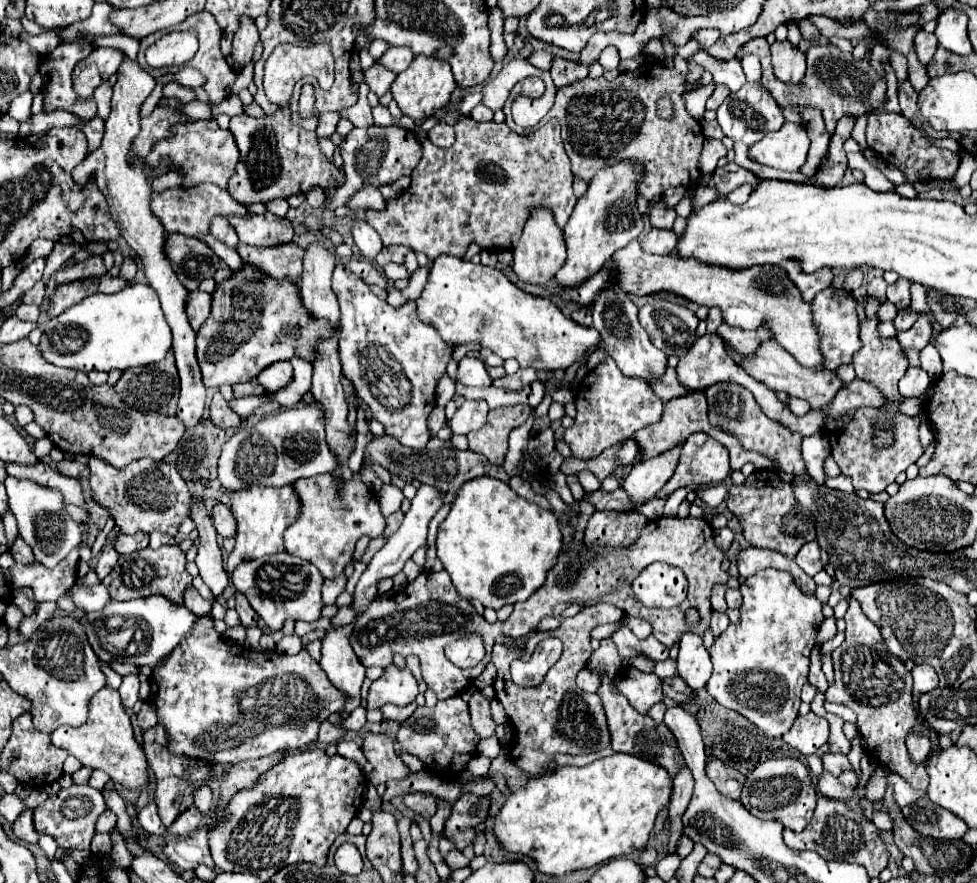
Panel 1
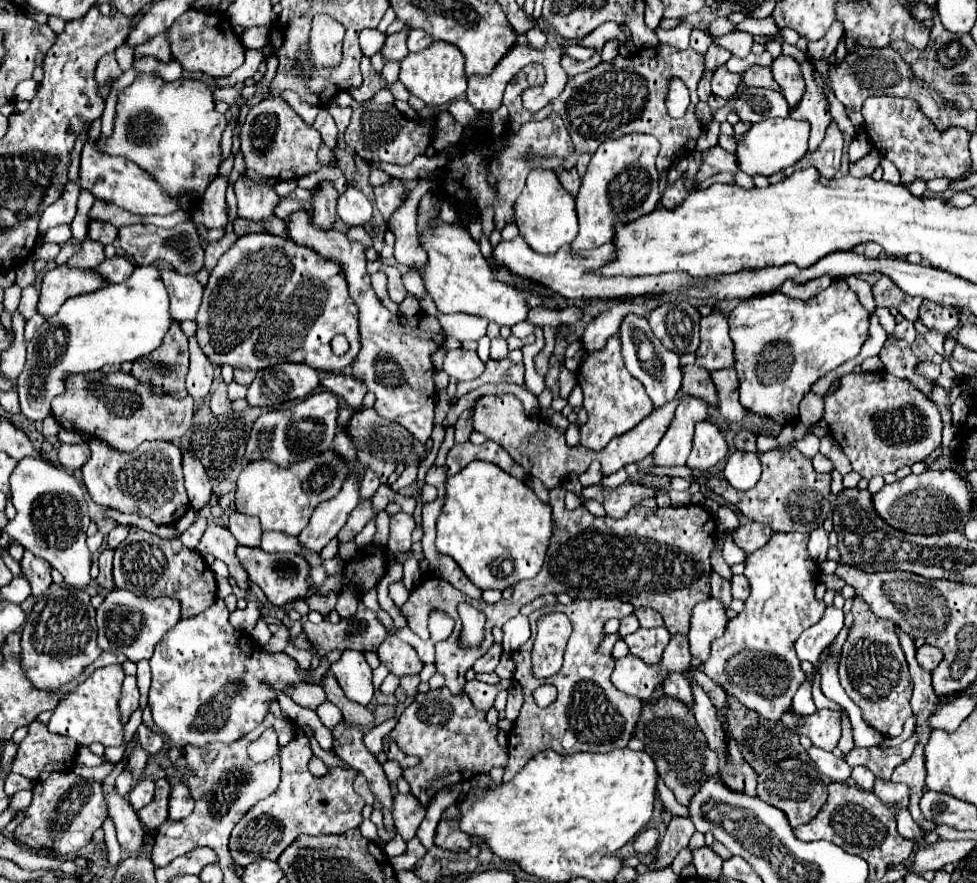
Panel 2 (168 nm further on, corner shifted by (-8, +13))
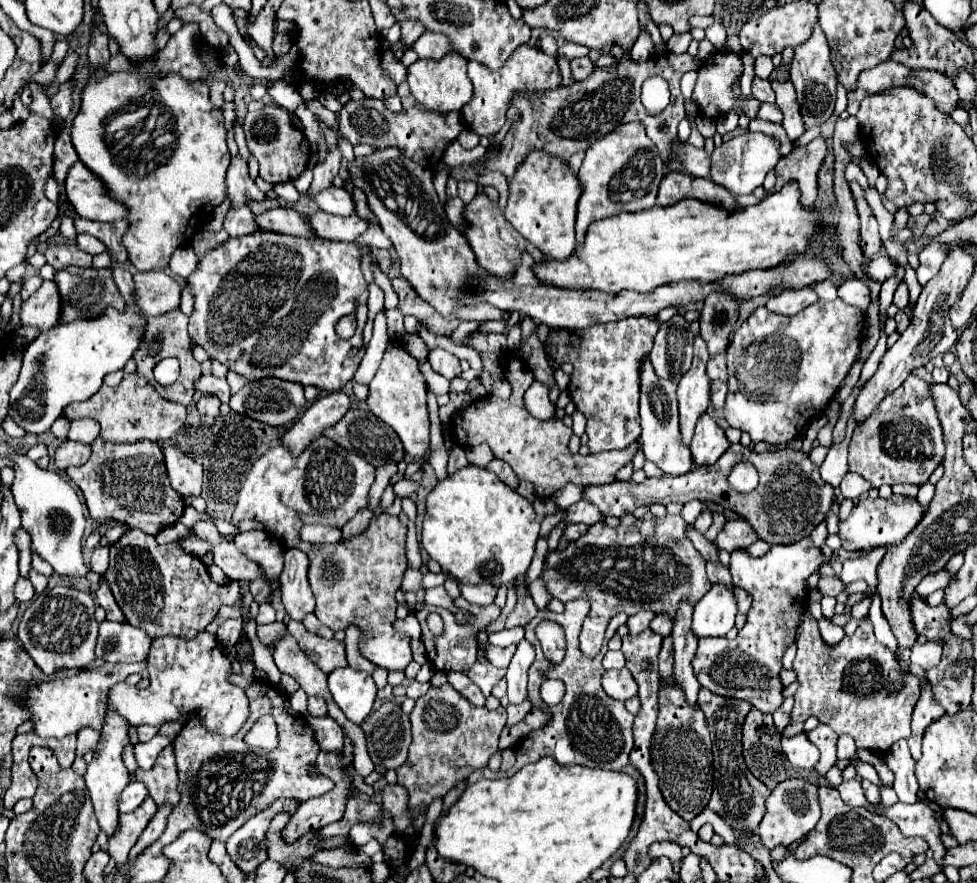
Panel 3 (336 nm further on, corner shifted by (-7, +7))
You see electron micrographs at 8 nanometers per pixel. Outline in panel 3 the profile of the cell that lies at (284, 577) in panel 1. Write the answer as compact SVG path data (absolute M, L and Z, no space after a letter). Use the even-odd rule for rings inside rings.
M223 541L219 545L215 545L211 549L213 553L213 561L215 565L229 577L229 579L257 579L261 577L261 571L259 571L259 565L257 563L251 563L251 559L247 559L239 549L233 547L233 543L229 541Z

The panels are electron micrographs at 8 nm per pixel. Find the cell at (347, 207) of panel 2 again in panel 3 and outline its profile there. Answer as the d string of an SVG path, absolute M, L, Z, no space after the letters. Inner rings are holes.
M329 187L325 191L319 191L313 201L317 207L331 215L351 215L353 213L353 199L351 193L343 187Z

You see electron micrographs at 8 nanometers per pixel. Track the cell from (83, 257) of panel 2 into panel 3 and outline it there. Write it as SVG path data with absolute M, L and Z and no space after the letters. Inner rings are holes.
M51 243L45 251L45 259L53 269L65 269L69 265L77 265L77 267L91 267L91 255L87 255L85 251L79 251L79 247L75 243Z

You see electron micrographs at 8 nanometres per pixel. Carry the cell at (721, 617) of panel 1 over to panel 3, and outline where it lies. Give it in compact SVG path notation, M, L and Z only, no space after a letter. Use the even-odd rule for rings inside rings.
M707 561L707 577L711 583L727 583L727 587L731 587L729 569L719 561Z

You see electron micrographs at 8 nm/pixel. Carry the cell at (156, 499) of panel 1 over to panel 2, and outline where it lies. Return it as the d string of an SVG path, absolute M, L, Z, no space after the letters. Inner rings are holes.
M100 439L88 441L92 457L82 467L90 497L104 507L122 513L150 517L158 525L172 525L188 511L188 495L182 475L182 451L174 443L152 441L142 443L132 453L120 453Z

